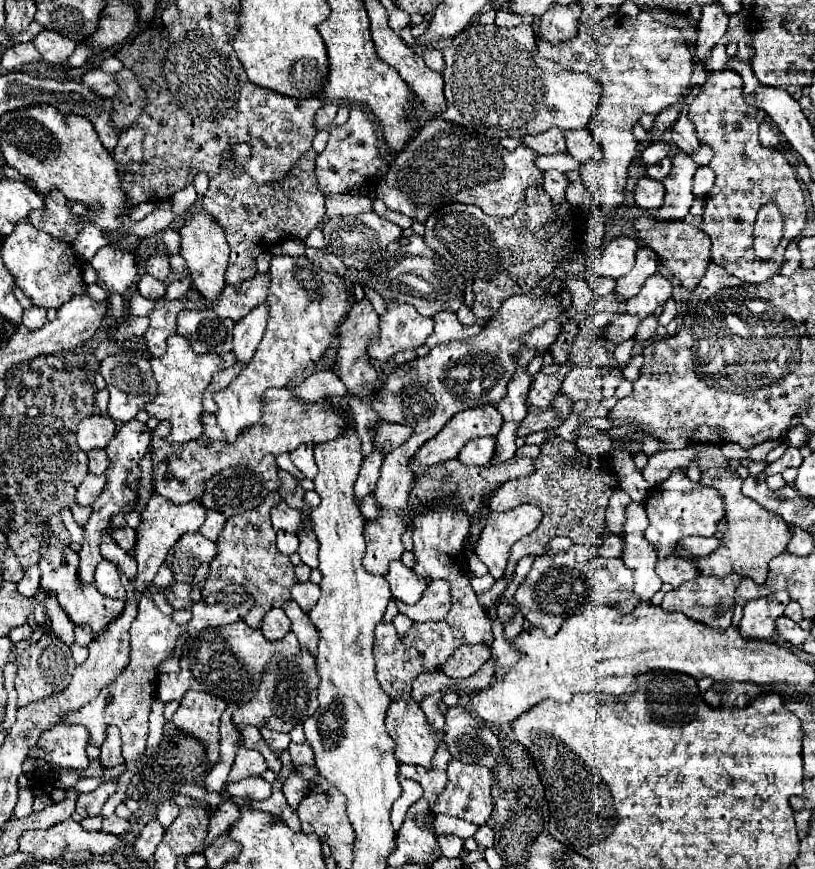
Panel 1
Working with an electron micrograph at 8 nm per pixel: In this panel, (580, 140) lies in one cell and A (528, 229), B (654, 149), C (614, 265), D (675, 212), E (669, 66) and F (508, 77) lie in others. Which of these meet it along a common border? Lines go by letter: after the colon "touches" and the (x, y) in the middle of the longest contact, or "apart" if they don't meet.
A: apart
B: apart
C: apart
D: apart
E: touches (595, 143)
F: touches (575, 128)

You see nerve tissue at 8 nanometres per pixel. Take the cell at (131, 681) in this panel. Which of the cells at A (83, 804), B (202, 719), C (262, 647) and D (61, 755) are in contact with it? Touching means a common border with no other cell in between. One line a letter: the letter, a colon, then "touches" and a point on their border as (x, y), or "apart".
A: touches (109, 797)
B: apart
C: touches (157, 685)
D: touches (79, 725)

